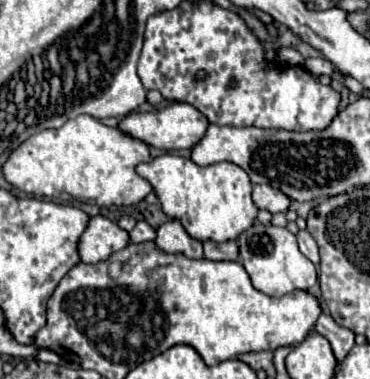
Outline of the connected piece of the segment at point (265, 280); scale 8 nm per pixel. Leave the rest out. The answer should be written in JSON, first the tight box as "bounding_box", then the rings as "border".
{"bounding_box":[238,222,316,296],"border":[[[256,222],[238,238],[240,262],[246,268],[252,284],[268,296],[282,296],[292,290],[308,290],[316,284],[316,266],[300,252],[298,240],[292,232],[280,226],[264,226]]]}

